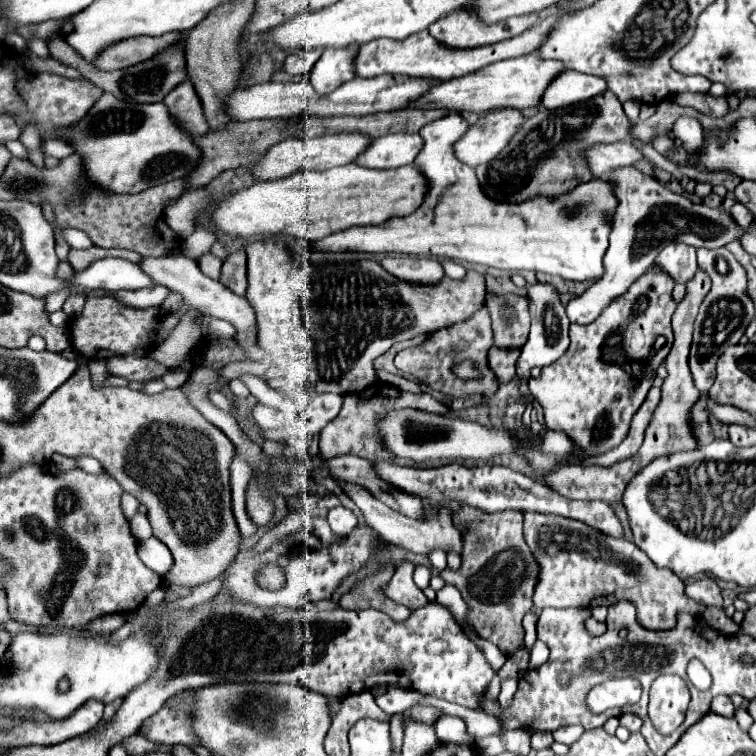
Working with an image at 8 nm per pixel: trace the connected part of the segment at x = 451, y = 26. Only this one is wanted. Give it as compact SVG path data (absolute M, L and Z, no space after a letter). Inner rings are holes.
M462 10L452 12L450 16L432 24L430 32L436 36L436 40L448 44L450 48L478 48L484 44L496 44L506 38L514 38L536 24L536 20L538 14L528 14L486 26L472 12Z

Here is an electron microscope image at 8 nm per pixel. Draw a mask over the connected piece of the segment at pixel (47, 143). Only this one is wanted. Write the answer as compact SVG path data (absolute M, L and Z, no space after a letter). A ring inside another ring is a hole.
M44 140L40 148L44 156L56 156L56 158L64 158L68 152L70 154L74 152L74 148L64 140Z

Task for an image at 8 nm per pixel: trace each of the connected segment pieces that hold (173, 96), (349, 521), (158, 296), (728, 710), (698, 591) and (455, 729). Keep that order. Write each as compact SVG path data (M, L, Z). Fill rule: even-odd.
M190 80L178 84L166 98L164 104L168 106L170 116L184 128L190 136L202 136L208 132L208 122L200 104L200 98Z
M344 506L332 508L332 510L328 512L326 520L328 520L328 524L330 524L330 528L332 528L332 532L334 532L336 536L346 536L346 534L358 524L354 512L348 510L348 508L344 508Z
M152 286L152 288L144 288L144 290L134 290L134 292L118 290L118 292L112 292L112 294L114 294L114 300L118 300L124 306L152 308L152 306L160 306L164 302L164 298L168 296L168 292L170 290L164 288L164 286Z
M716 696L716 700L712 700L712 712L720 714L720 716L728 716L728 718L732 718L732 714L734 714L734 706L732 706L732 702L730 702L728 696Z
M706 578L706 580L696 580L692 584L686 586L686 594L704 604L704 606L716 606L716 608L722 608L722 596L720 596L720 588L718 584L712 580L712 578Z
M442 714L440 718L436 718L436 734L440 738L440 742L474 742L474 738L466 732L466 724L462 718L458 716L448 716L448 714Z

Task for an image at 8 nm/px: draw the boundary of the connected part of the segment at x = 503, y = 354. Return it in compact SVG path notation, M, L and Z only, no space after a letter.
M490 348L488 350L488 368L496 374L498 382L504 384L516 376L516 358L518 350L500 350L500 348Z

